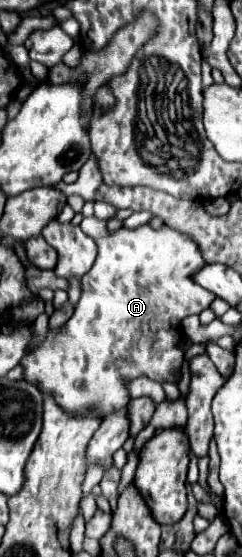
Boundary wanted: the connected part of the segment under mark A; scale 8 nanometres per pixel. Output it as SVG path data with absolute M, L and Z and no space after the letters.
M94 216L84 217L80 228L98 244L98 256L94 266L82 276L82 296L76 310L60 330L48 328L44 342L24 354L20 366L24 368L24 380L36 386L42 394L52 396L66 414L78 416L94 410L104 418L110 412L128 406L130 394L126 386L140 376L160 384L178 382L184 362L182 318L200 314L216 296L194 282L194 276L206 266L206 260L202 258L198 244L186 234L167 225L157 230L148 224L136 229L121 227L110 234L107 222Z

